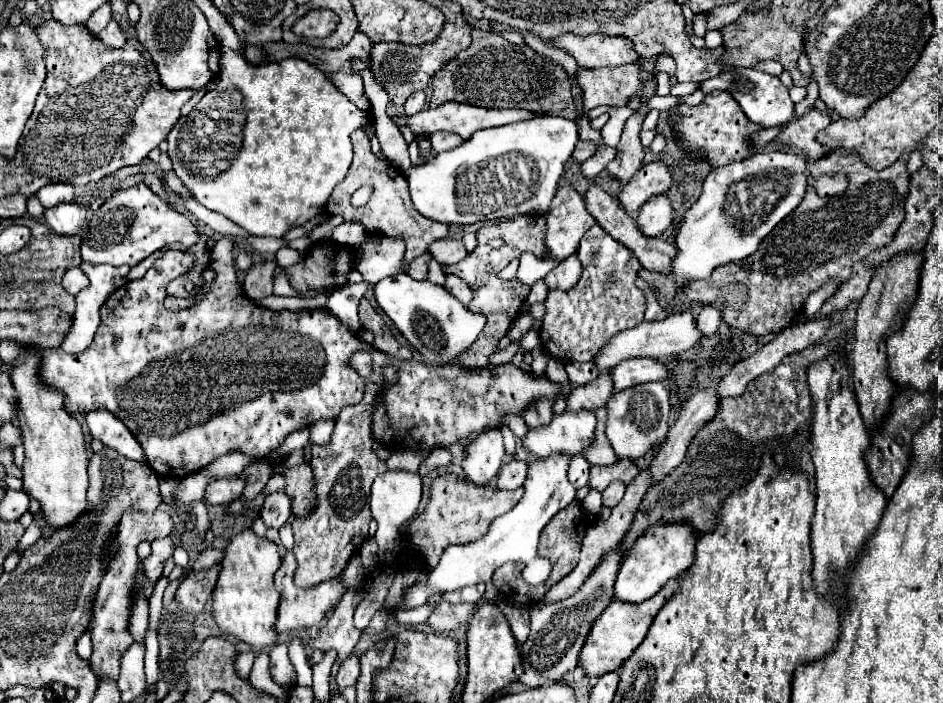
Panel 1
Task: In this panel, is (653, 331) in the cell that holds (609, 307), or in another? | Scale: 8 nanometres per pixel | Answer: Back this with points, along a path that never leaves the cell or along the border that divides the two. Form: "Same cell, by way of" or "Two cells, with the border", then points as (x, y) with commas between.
Two cells, with the border (593, 361), (609, 343), (609, 340), (613, 339), (613, 336), (629, 331), (631, 328), (639, 327), (639, 324), (644, 321)

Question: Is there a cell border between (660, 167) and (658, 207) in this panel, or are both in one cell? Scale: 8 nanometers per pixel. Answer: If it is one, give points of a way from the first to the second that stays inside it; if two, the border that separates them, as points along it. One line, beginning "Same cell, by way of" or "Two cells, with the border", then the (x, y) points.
Two cells, with the border (635, 216), (645, 202), (657, 196), (667, 195)

